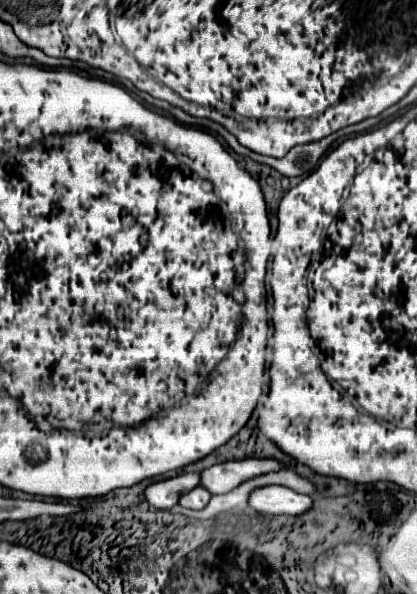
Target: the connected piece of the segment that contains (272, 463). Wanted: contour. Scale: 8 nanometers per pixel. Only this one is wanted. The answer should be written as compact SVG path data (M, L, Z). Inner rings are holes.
M245 458L245 460L231 460L223 464L215 464L201 472L201 486L207 488L211 494L227 494L245 480L257 478L259 474L277 472L287 468L275 458Z

